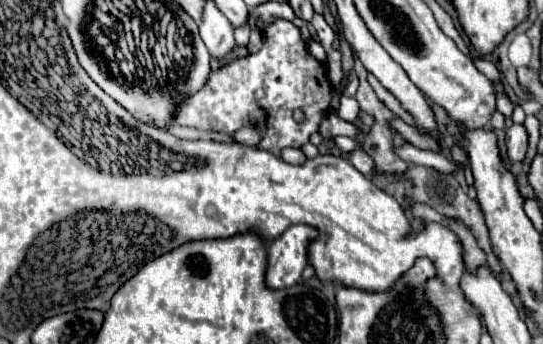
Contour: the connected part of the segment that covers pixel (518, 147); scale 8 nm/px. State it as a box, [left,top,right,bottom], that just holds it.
[505,124,527,164]

